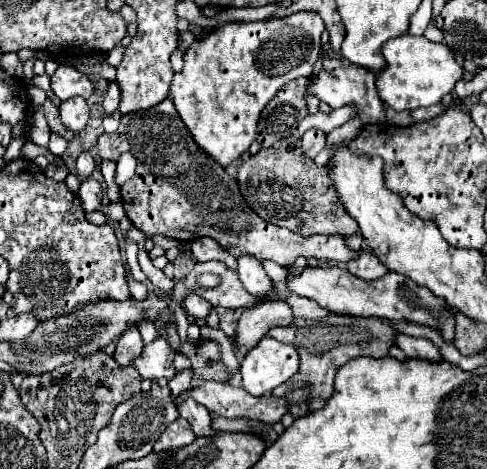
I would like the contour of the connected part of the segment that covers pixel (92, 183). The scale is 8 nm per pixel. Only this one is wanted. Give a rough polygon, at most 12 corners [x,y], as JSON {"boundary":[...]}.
{"boundary":[[83,180],[77,196],[87,212],[101,208],[101,186]]}

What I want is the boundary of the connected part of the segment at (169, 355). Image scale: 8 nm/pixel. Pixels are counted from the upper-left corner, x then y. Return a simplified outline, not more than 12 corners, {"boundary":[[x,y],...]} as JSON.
{"boundary":[[165,338],[143,348],[133,366],[141,378],[175,376],[177,352]]}

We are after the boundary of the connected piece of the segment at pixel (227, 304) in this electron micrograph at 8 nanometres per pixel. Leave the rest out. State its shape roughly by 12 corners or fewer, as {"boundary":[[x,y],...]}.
{"boundary":[[199,262],[165,292],[183,306],[199,294],[213,306],[247,308],[249,296],[237,272],[223,262]]}

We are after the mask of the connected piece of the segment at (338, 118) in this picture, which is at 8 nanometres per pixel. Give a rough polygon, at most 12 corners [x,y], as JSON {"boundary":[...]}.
{"boundary":[[355,106],[331,114],[317,112],[299,122],[299,134],[311,128],[329,134],[355,118]]}

